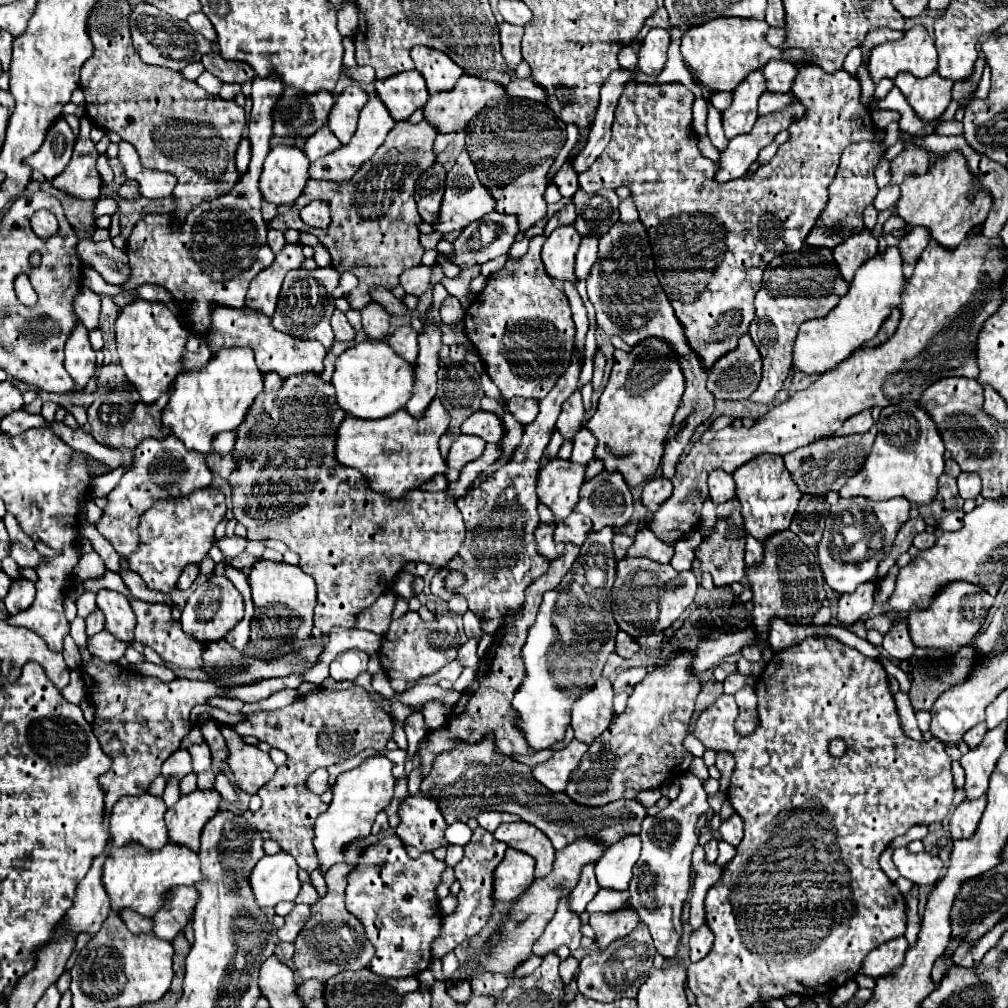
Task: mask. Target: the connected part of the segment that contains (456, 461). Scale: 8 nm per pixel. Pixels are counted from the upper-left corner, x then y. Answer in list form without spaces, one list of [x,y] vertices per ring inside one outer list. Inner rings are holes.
[[[461,435],[453,445],[451,445],[451,451],[447,455],[447,463],[449,467],[453,469],[461,469],[465,467],[467,463],[479,459],[485,451],[485,441],[481,437],[471,437],[471,435]]]

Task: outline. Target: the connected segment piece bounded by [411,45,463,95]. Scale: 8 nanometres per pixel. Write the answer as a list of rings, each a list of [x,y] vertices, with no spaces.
[[[423,45],[413,47],[411,59],[415,63],[415,69],[425,77],[429,95],[453,89],[455,81],[463,73],[463,69],[459,69],[459,65],[449,61],[449,57],[443,51],[435,51],[431,47]]]

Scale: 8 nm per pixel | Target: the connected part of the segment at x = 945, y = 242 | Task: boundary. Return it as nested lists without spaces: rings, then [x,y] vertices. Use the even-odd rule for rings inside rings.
[[[959,151],[939,155],[929,171],[921,177],[907,177],[901,187],[897,213],[907,225],[931,229],[931,237],[943,247],[957,247],[975,225],[983,225],[993,205],[993,195],[979,185],[979,179],[967,169],[967,159]],[[973,193],[975,199],[967,199]]]

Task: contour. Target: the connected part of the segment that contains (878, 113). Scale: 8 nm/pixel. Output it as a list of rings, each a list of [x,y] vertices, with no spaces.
[[[876,109],[872,113],[872,119],[877,128],[885,129],[893,121],[899,121],[900,115],[896,111]]]

